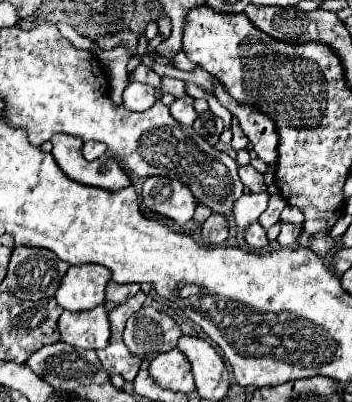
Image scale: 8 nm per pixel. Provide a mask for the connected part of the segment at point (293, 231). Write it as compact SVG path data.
M282 222L282 230L280 230L280 236L278 236L278 244L284 246L284 248L296 246L296 240L298 240L298 236L300 236L300 230L302 230L300 226Z

